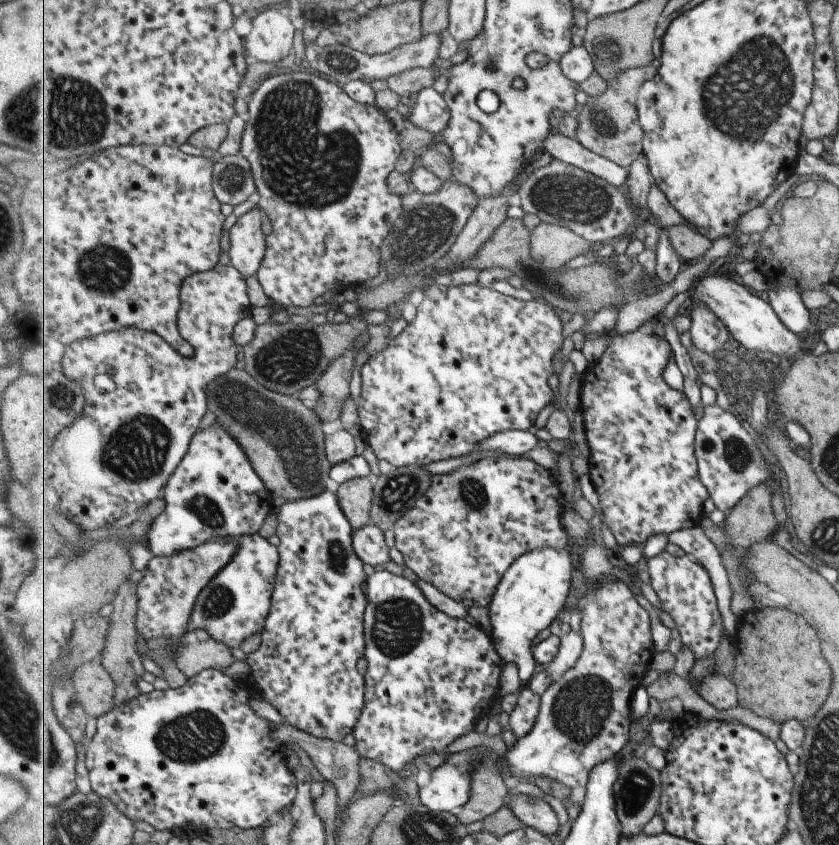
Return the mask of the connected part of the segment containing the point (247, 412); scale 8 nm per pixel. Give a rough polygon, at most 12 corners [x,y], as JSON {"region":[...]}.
{"region":[[245,368],[209,410],[273,496],[321,496],[332,478],[313,404]]}

